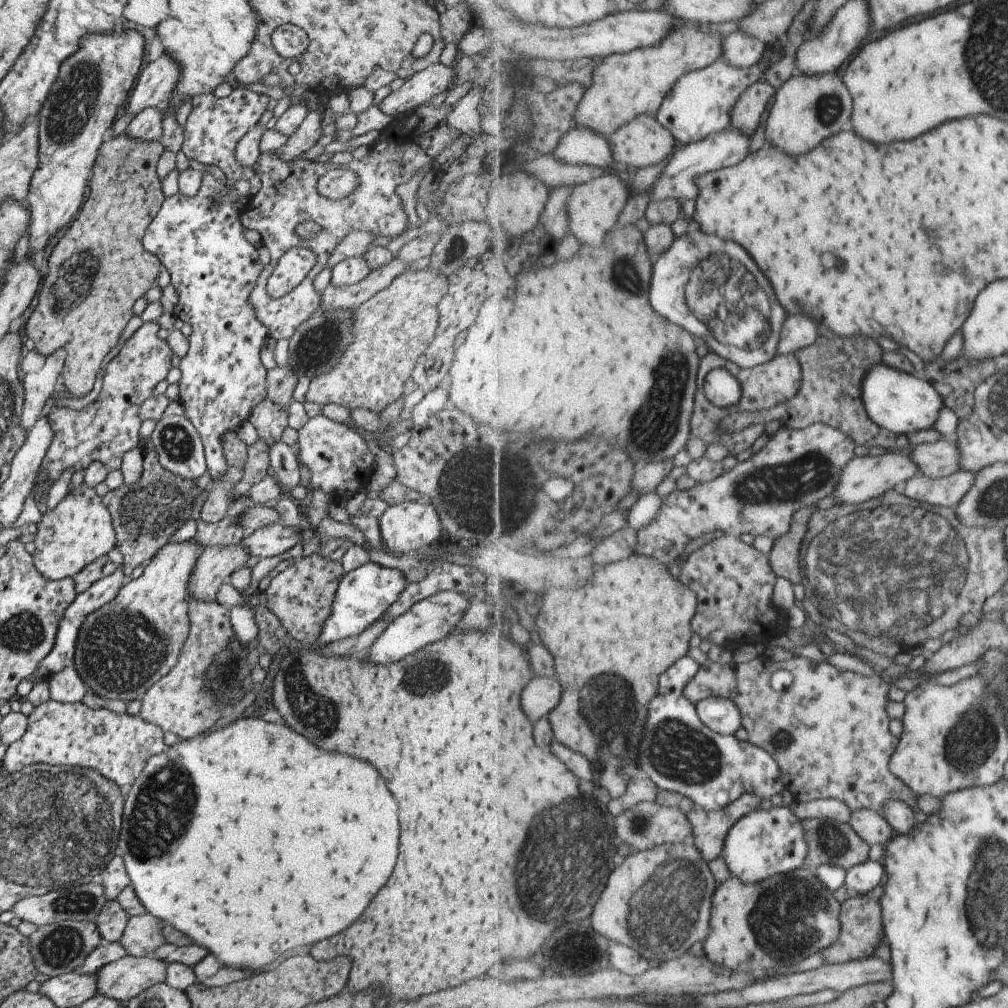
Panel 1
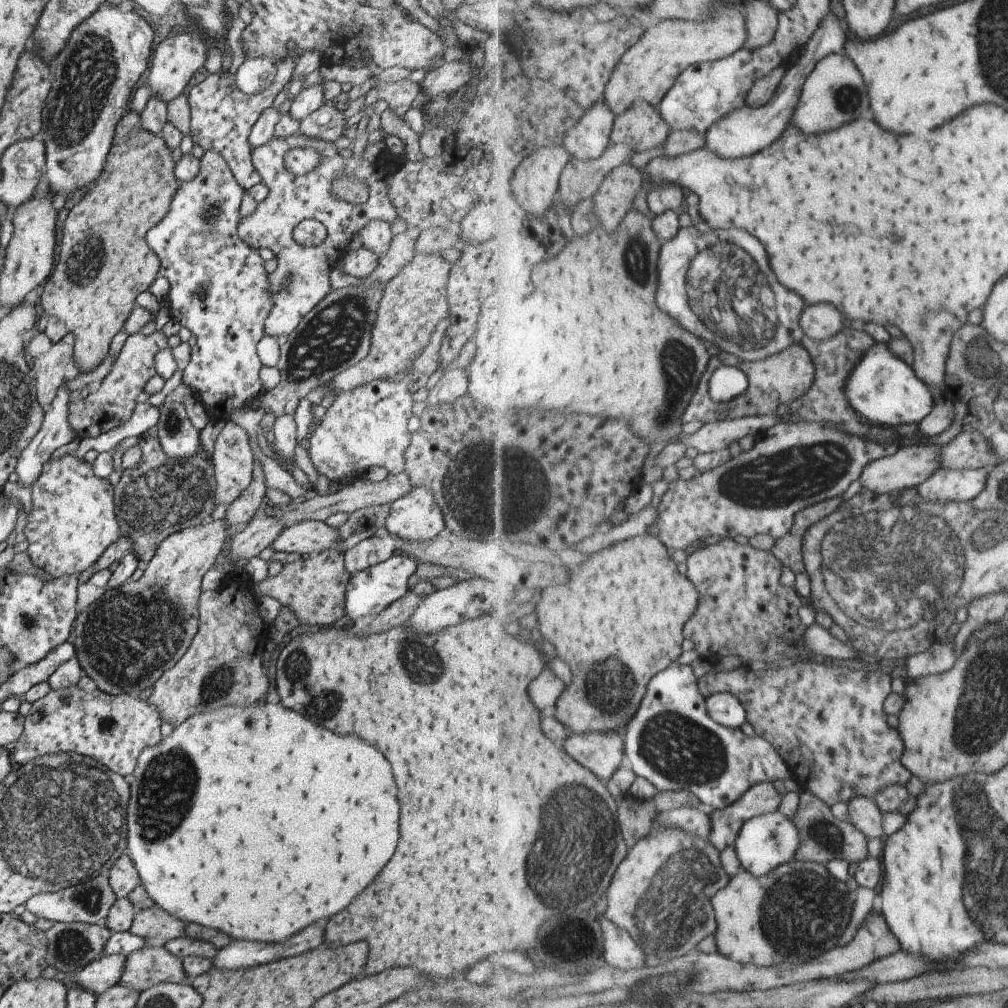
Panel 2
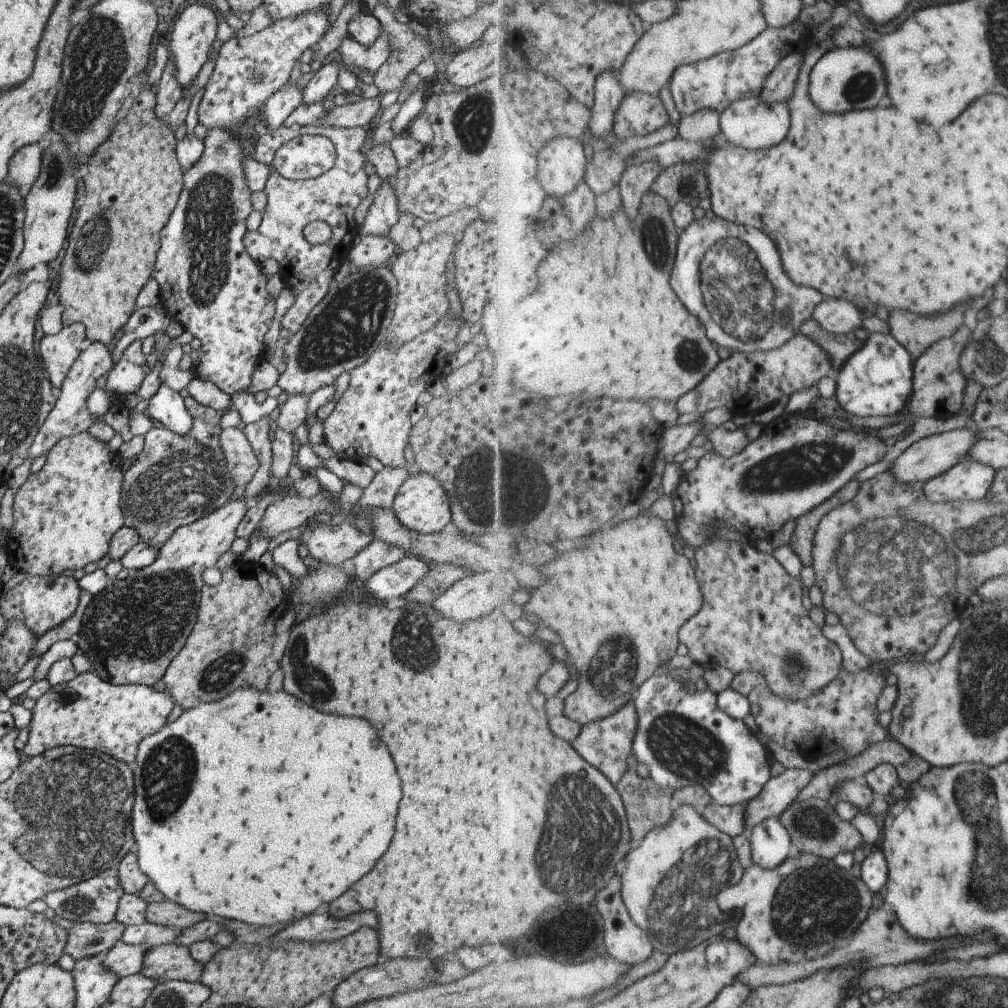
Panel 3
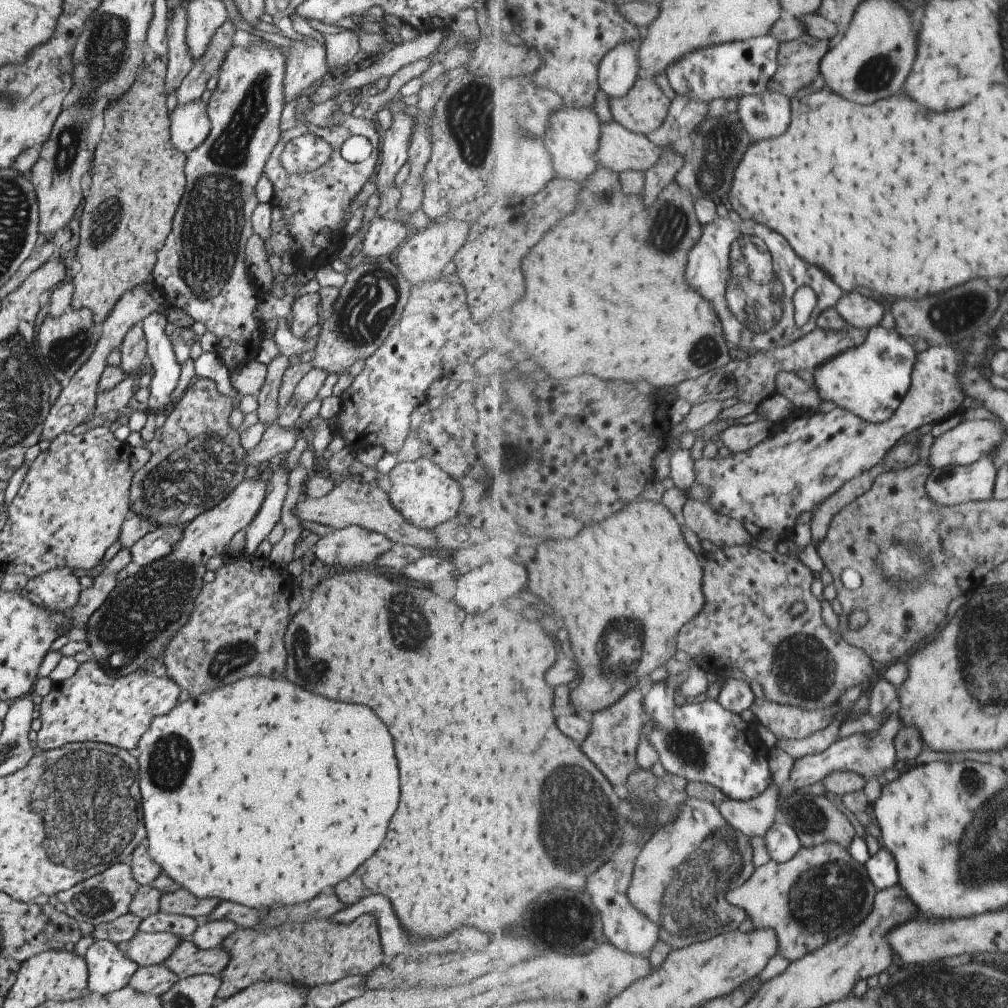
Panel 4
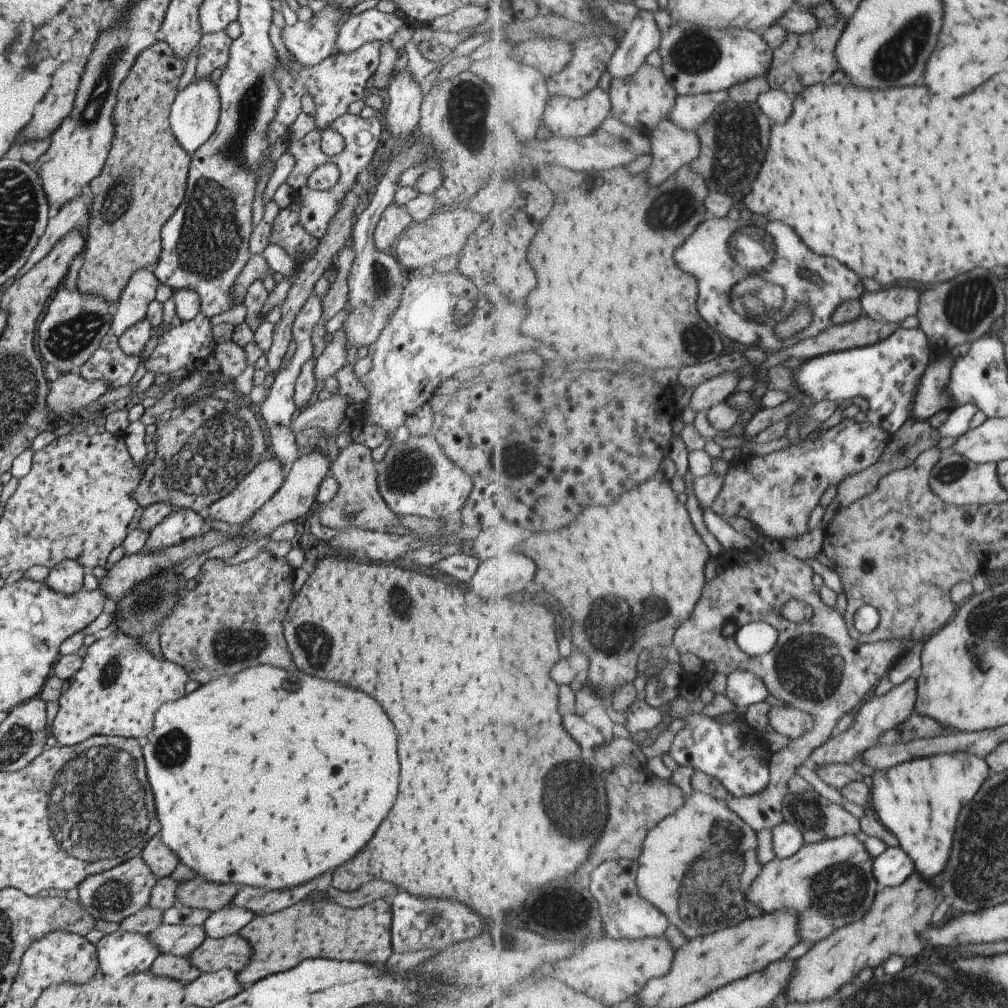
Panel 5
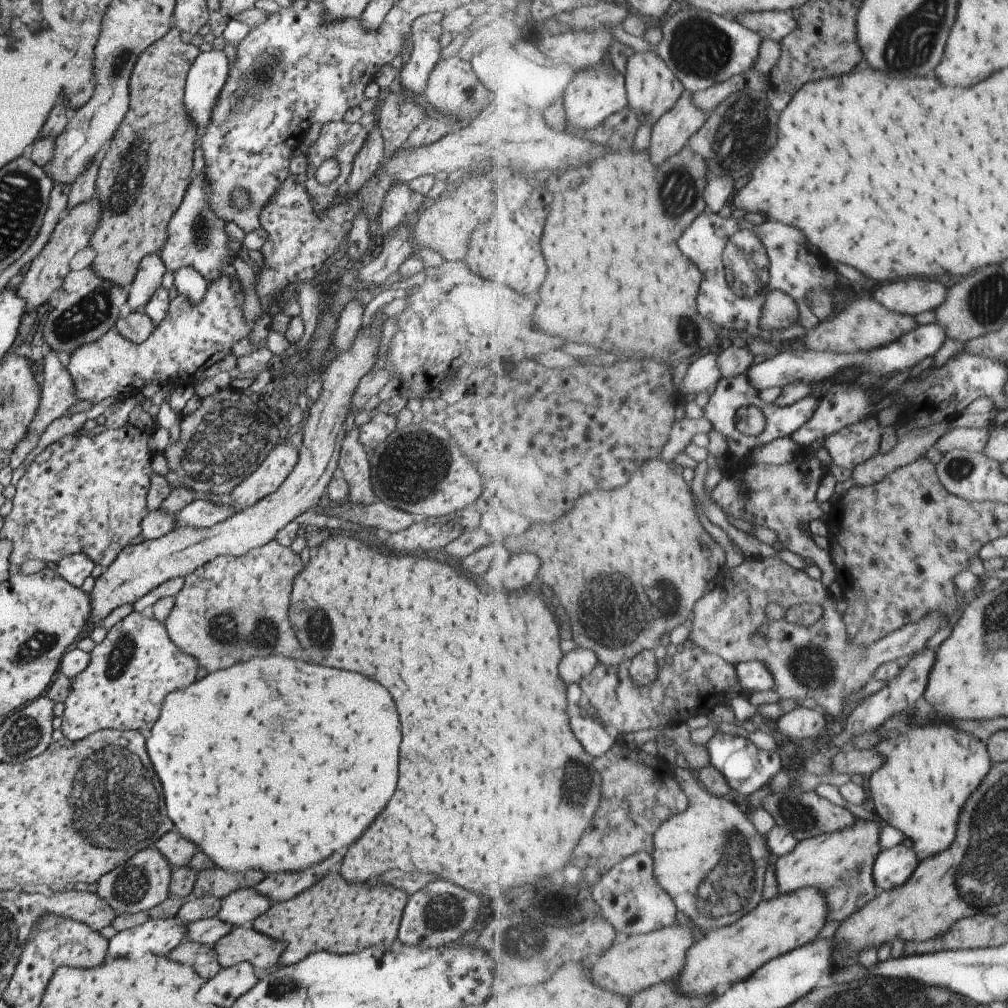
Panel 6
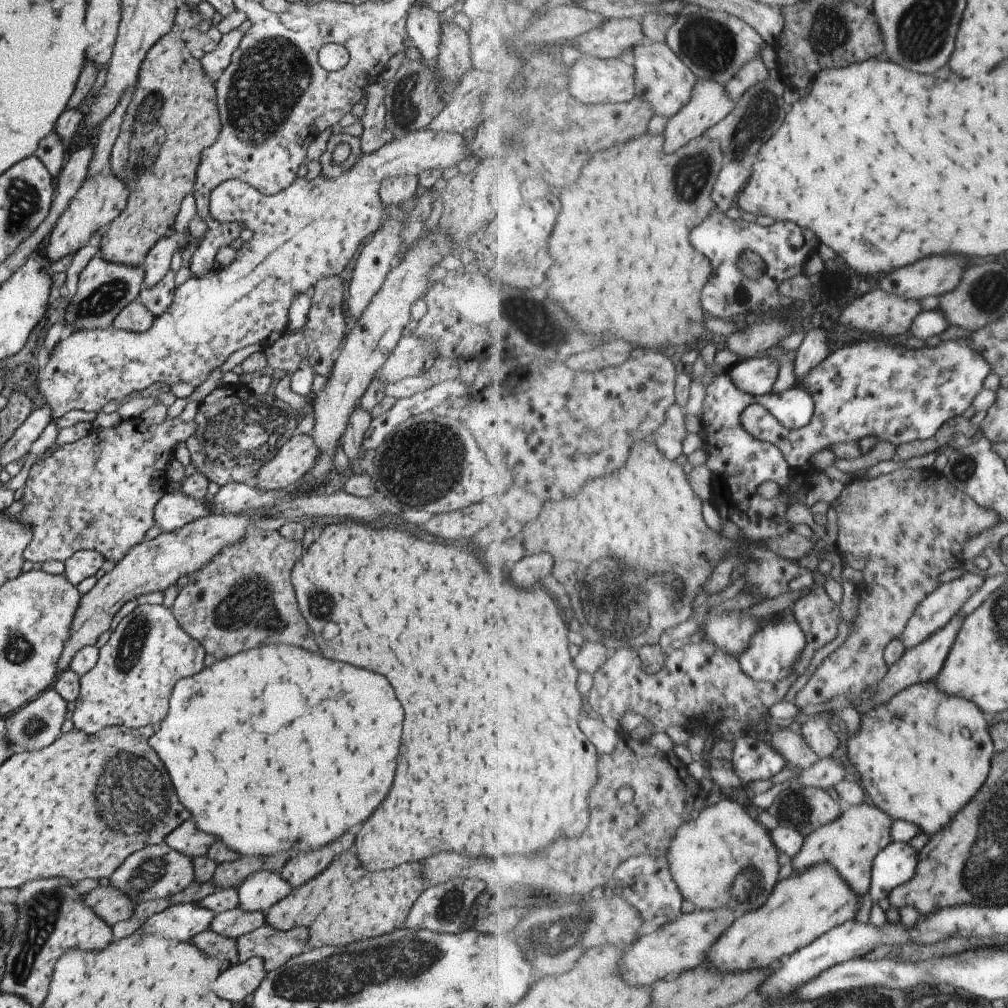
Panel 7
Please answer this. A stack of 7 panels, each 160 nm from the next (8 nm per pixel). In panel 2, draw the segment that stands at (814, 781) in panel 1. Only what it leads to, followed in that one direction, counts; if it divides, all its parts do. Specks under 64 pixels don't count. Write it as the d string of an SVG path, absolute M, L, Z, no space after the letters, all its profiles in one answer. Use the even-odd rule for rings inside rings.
M817 662L760 671L740 667L720 673L715 673L713 667L710 672L699 678L701 692L706 697L723 692L740 697L748 711L748 722L755 728L757 735L766 738L784 757L800 789L811 791L830 807L840 802L848 803L854 796L875 799L876 794L885 787L906 786L914 775L903 764L905 743L898 728L891 728L887 724L884 706L888 696L892 694L891 684L891 676L880 668L854 670Z

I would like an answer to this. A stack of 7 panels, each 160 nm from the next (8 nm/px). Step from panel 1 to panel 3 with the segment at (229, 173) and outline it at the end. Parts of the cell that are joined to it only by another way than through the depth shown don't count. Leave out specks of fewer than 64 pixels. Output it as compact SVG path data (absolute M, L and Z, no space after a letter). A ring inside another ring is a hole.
M325 5L322 9L305 11L294 17L276 20L274 23L269 23L260 31L249 32L245 37L231 37L216 50L217 54L215 54L212 75L205 86L203 86L204 93L197 111L198 122L203 124L207 129L211 127L225 127L240 140L240 145L244 150L242 165L246 185L251 192L259 192L259 190L262 190L267 182L268 172L270 171L267 165L258 163L252 158L253 144L250 142L250 136L253 130L252 122L254 121L254 112L257 109L261 110L262 104L269 98L269 95L287 82L287 78L291 74L291 68L293 68L293 62L299 59L302 52L308 47L313 48L323 34L331 27L329 20L327 20L328 12L328 6Z

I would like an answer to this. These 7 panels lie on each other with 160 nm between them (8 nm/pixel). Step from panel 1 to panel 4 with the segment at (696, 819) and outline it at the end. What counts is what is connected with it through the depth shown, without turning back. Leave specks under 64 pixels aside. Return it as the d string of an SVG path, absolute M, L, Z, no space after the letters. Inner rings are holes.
M895 705L887 710L888 717L874 731L854 733L834 742L823 752L804 756L796 761L791 778L785 788L781 789L781 804L787 796L797 792L798 788L811 786L815 782L822 780L833 773L841 771L851 771L862 774L865 778L877 778L884 770L889 770L895 766L898 759L898 752L895 750L895 736L901 730L902 718L897 713L898 707Z

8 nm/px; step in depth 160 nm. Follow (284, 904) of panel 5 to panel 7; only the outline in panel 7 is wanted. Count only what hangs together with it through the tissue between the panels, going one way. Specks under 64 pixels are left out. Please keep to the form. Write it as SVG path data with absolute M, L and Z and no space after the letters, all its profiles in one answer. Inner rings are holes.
M345 832L337 840L325 844L325 848L317 848L313 852L297 852L297 856L287 860L283 870L278 872L292 888L299 886L319 874L335 856L345 852L351 846L351 840L353 836Z

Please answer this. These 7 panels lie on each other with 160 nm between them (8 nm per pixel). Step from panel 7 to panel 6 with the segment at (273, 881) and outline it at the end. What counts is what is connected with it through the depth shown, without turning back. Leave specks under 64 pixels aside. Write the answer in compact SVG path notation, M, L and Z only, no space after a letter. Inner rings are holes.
M253 887L238 888L221 900L215 917L232 924L232 928L249 926L271 906L270 900Z

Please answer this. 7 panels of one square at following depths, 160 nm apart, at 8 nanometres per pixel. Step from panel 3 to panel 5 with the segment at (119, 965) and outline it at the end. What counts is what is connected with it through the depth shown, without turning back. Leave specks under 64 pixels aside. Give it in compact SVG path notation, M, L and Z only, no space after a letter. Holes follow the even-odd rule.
M165 925L157 926L147 934L147 938L161 953L178 957L188 957L194 948L205 940L206 932L203 925Z

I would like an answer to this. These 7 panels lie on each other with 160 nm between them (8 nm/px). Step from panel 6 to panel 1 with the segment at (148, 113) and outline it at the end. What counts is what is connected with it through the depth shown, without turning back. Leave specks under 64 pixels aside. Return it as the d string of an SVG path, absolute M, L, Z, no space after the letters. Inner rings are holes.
M124 132L102 142L97 149L88 184L89 196L82 202L75 220L55 244L51 258L47 258L47 272L37 294L37 306L24 327L39 354L46 357L58 348L65 349L61 374L65 391L73 396L82 397L91 390L99 364L109 349L115 346L126 322L134 316L134 302L155 283L159 266L162 266L153 253L142 247L142 236L165 198L156 173L156 164L164 149L159 141L140 141Z

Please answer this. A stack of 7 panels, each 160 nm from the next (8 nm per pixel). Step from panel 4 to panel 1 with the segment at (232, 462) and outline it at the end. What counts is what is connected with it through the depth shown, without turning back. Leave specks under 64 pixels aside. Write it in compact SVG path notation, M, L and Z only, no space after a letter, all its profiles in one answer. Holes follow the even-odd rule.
M149 445L144 448L142 463L140 479L136 483L122 482L115 490L110 490L100 497L112 520L115 546L122 554L121 566L126 578L133 568L146 564L184 520L190 518L193 502L202 491L195 485L194 480L181 478L165 470L159 464L155 449Z

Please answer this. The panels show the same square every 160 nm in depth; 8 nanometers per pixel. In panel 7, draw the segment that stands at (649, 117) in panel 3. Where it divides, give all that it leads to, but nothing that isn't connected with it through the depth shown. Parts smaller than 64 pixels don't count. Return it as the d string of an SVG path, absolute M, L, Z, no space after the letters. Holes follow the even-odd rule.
M644 42L633 48L636 68L636 96L652 104L655 114L670 119L692 99L698 76L669 46L669 43Z

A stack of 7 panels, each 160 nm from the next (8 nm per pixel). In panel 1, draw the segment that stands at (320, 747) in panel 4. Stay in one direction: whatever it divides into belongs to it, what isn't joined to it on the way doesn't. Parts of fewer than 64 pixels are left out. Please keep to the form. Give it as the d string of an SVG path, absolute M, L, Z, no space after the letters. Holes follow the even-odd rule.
M239 717L234 721L231 721L226 726L219 728L219 730L211 730L205 732L205 734L198 734L188 739L180 739L175 744L165 746L164 750L159 752L158 755L150 756L141 772L137 775L137 778L130 784L129 794L124 797L124 804L122 806L122 819L119 829L119 842L117 842L117 850L121 853L120 857L123 859L125 872L129 875L130 885L134 890L137 900L140 900L142 907L150 915L155 915L161 922L171 925L179 932L187 934L195 944L203 944L213 956L217 956L217 960L221 960L221 964L225 966L237 966L237 968L251 968L251 970L259 970L263 968L265 964L271 964L275 962L283 952L287 950L295 950L299 946L305 946L305 944L313 944L313 942L319 942L323 938L329 938L333 936L335 932L347 928L363 910L365 906L369 904L369 900L373 898L373 894L385 884L387 876L391 874L393 870L393 864L395 864L395 856L397 856L397 802L393 800L393 796L389 794L389 790L385 788L385 780L381 780L379 772L363 762L363 760L357 760L357 758L351 758L351 756L345 756L345 754L333 754L333 752L321 752L321 748L315 748L307 738L303 738L301 734L297 732L291 732L291 728L287 728L285 724L275 724L275 722L265 722L260 717Z

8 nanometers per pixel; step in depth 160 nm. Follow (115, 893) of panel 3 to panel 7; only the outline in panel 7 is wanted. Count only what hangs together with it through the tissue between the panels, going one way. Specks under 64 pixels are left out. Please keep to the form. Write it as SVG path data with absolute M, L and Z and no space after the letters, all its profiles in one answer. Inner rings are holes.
M164 842L160 845L144 846L131 853L108 877L109 885L122 890L135 904L155 898L173 896L194 880L192 859L169 848Z

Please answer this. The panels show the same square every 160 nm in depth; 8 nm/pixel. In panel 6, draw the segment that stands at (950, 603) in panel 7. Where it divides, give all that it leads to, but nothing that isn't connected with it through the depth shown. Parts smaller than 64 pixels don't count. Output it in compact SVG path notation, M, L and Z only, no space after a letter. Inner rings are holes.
M780 556L748 558L738 567L721 570L713 590L697 603L688 644L711 650L735 666L751 659L766 662L776 680L775 690L782 699L812 698L818 709L832 720L844 720L855 706L853 702L843 704L845 698L875 678L876 670L885 663L904 662L919 655L948 621L941 611L931 611L923 619L906 624L879 643L862 649L849 642L844 615L839 614L835 606L836 600L821 580L811 580L803 569L796 569ZM805 601L824 608L819 624L802 627L786 618L772 620L765 616L771 602L788 608Z

